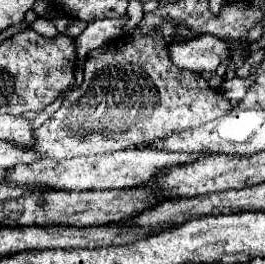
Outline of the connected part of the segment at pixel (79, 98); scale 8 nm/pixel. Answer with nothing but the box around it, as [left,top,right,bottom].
[33,22,209,160]

